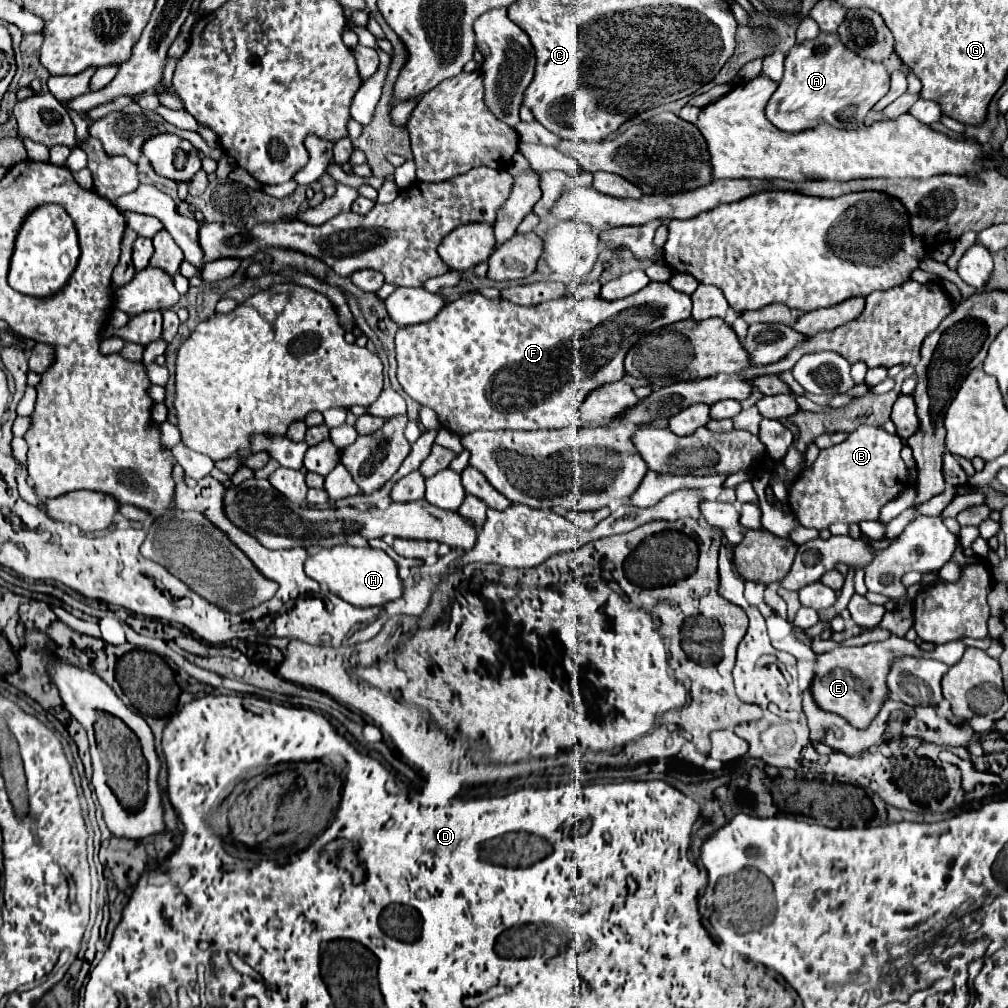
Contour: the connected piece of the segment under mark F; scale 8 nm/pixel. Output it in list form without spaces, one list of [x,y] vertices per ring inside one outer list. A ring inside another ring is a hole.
[[[649,282],[643,290],[619,298],[619,300],[605,300],[601,296],[597,298],[585,298],[585,300],[577,300],[573,296],[563,296],[557,300],[549,300],[549,302],[541,302],[535,306],[517,306],[511,304],[509,300],[503,298],[485,298],[479,292],[469,292],[465,296],[461,296],[459,300],[447,304],[447,308],[443,308],[433,320],[423,322],[423,324],[413,324],[413,326],[403,326],[399,328],[397,336],[395,336],[395,348],[397,348],[397,380],[403,386],[403,390],[421,406],[427,406],[431,410],[435,410],[439,414],[439,422],[443,428],[465,436],[469,432],[475,430],[541,430],[541,428],[563,428],[569,426],[573,420],[579,418],[579,408],[585,402],[587,394],[607,382],[613,380],[621,380],[625,374],[623,368],[623,360],[625,360],[625,352],[631,350],[631,346],[635,342],[639,342],[647,332],[653,332],[657,328],[663,328],[667,324],[679,322],[679,320],[687,320],[691,318],[691,296],[685,292],[675,290],[673,286],[669,286],[667,282]]]

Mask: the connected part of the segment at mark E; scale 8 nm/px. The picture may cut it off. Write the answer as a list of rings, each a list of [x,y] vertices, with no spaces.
[[[891,636],[885,642],[875,642],[875,644],[865,644],[861,648],[835,648],[827,654],[821,654],[817,674],[813,678],[813,696],[817,704],[823,710],[841,714],[845,720],[849,720],[855,728],[865,728],[875,714],[879,712],[883,700],[887,698],[887,684],[885,676],[889,670],[889,664],[895,656],[901,654],[913,654],[913,656],[927,656],[927,658],[937,658],[943,660],[947,666],[953,666],[955,662],[961,660],[965,650],[965,644],[961,640],[947,642],[937,646],[933,652],[921,652],[915,642],[899,636]]]

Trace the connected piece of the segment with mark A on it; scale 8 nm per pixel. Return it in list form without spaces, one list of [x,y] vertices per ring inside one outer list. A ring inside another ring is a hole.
[[[821,32],[815,40],[807,40],[791,48],[785,58],[785,74],[773,92],[765,116],[785,132],[799,132],[819,124],[857,130],[873,104],[889,90],[889,72],[883,64],[855,56],[843,48],[837,34]]]

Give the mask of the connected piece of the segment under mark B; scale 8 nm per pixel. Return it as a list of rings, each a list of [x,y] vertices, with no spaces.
[[[859,426],[845,442],[821,450],[813,470],[797,476],[789,490],[789,506],[801,526],[823,530],[835,522],[877,520],[881,508],[909,486],[909,472],[901,458],[901,448],[903,444],[897,434],[875,426]]]

